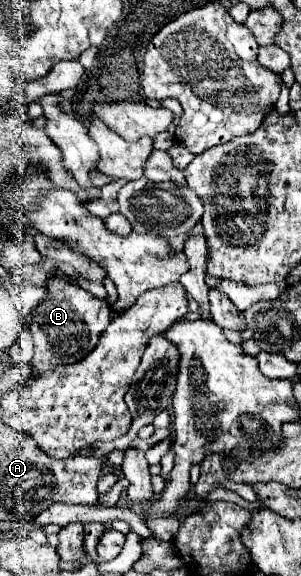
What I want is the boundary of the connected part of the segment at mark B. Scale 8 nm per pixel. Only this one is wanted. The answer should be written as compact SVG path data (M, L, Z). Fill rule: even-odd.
M54 276L46 284L46 298L32 314L30 332L34 338L34 372L46 372L58 364L74 364L94 350L100 334L112 322L112 306L106 300L82 290L74 280Z

